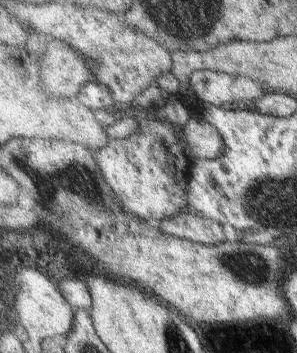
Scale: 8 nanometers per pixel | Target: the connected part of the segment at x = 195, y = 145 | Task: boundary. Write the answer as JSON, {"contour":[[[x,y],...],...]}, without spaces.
{"contour":[[[191,117],[184,130],[184,142],[188,151],[197,158],[215,160],[226,154],[226,142],[219,129],[205,120]]]}

